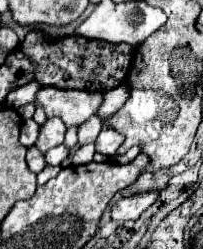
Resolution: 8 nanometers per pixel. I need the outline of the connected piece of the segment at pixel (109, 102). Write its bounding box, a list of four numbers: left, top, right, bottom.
[97,85,129,111]

